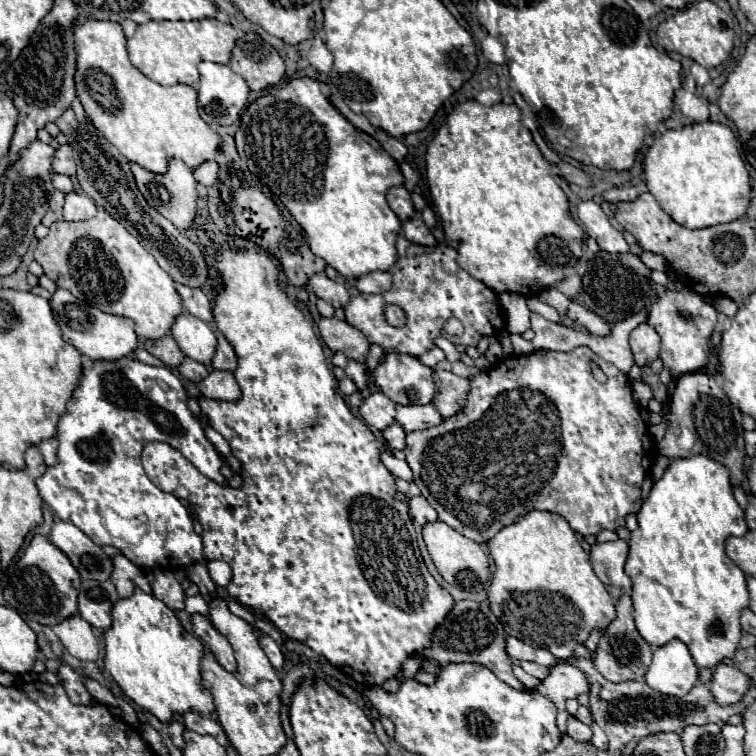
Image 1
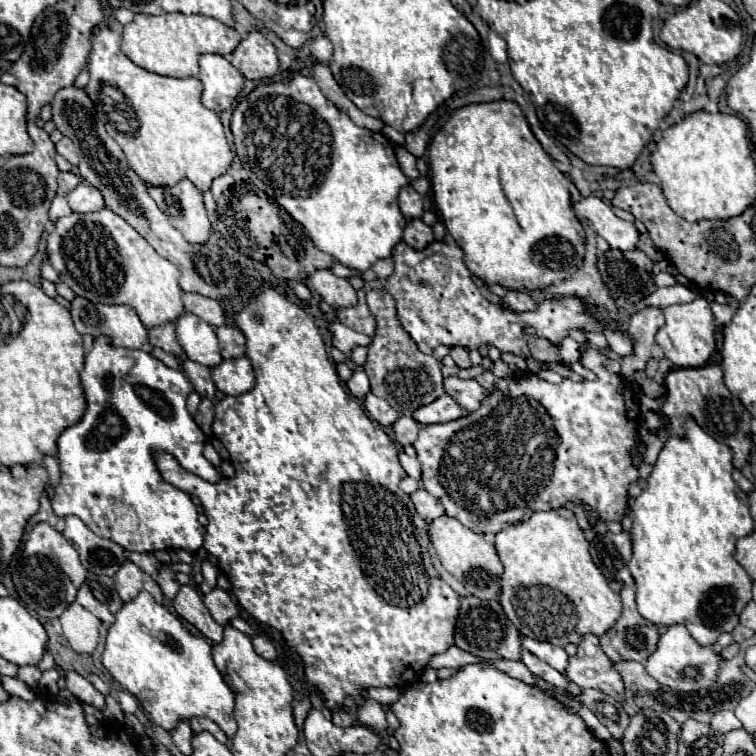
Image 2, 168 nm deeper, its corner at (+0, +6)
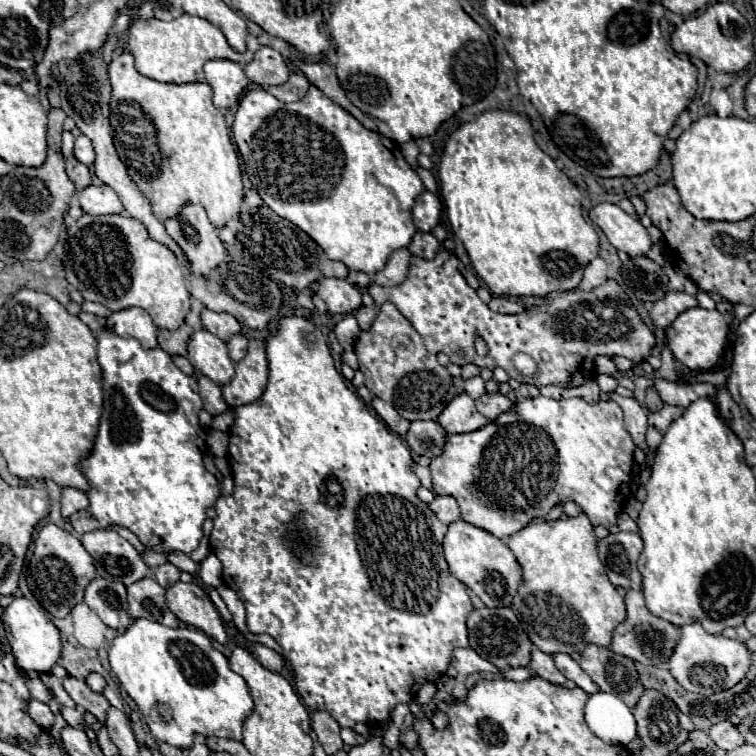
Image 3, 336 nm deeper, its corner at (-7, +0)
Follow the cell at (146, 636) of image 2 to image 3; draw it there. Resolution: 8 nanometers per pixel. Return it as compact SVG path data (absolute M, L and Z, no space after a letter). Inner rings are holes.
M139 618L133 622L133 626L129 626L123 634L119 634L113 640L109 648L109 662L113 674L119 678L125 692L133 698L133 702L141 710L145 724L149 726L155 740L177 748L191 748L195 734L201 734L205 738L215 736L237 742L243 740L241 736L243 722L253 712L255 704L251 700L245 680L229 668L227 656L221 654L211 644L205 632L191 626L167 628L163 624Z

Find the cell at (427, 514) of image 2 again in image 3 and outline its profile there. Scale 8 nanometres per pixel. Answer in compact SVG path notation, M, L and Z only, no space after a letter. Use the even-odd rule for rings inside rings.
M435 496L435 500L429 504L429 508L435 512L435 516L443 524L451 524L451 522L461 518L459 504L457 504L457 500L453 496Z

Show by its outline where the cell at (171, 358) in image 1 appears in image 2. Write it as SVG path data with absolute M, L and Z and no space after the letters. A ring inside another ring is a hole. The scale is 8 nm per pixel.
M168 322L166 326L156 326L148 330L148 342L156 348L162 348L164 352L170 352L174 356L182 354L182 346L176 340L174 334L174 322Z

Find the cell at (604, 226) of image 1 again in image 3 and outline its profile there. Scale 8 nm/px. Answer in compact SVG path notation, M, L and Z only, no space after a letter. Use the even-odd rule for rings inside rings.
M609 202L597 204L595 208L591 208L589 218L605 232L605 236L617 250L627 252L631 258L645 256L647 250L651 248L647 228L637 218L629 216L615 204Z

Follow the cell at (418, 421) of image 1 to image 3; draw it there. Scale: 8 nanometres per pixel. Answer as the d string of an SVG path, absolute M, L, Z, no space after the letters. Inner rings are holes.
M463 392L455 396L449 406L441 412L437 422L449 432L449 434L465 434L465 432L475 432L489 424L489 420L479 414L475 408L475 402Z

